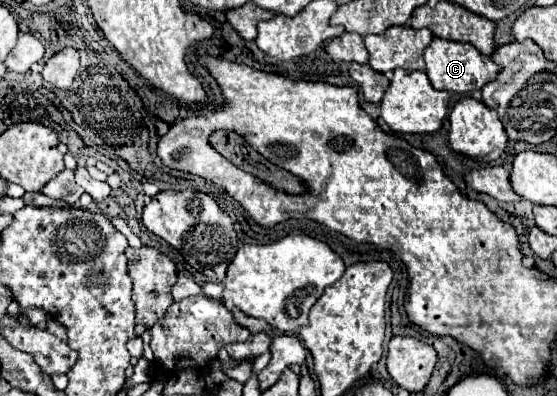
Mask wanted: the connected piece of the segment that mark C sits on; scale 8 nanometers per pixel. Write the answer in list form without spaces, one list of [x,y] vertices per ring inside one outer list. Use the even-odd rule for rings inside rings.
[[[442,38],[432,40],[432,44],[424,52],[424,60],[426,60],[426,74],[432,86],[436,90],[448,90],[456,94],[468,94],[472,90],[480,90],[488,82],[496,80],[500,72],[500,66],[494,64],[490,56],[484,56],[482,52],[478,52],[474,46],[452,42],[452,40],[442,40]]]

